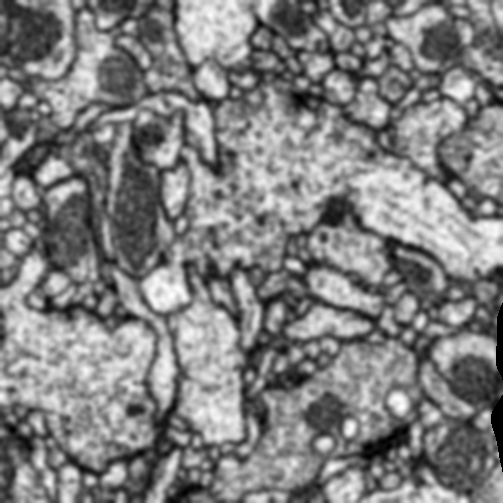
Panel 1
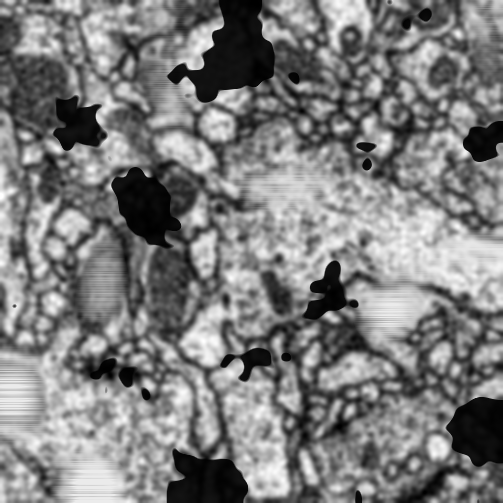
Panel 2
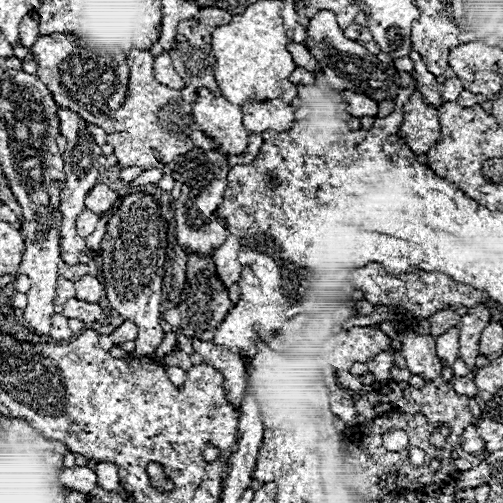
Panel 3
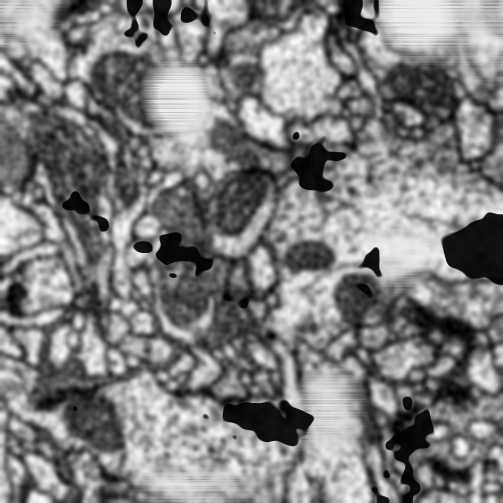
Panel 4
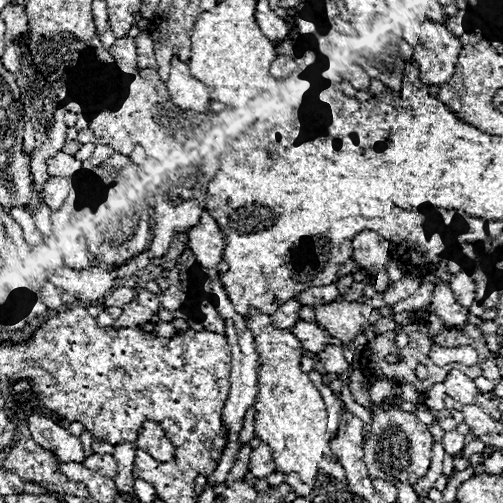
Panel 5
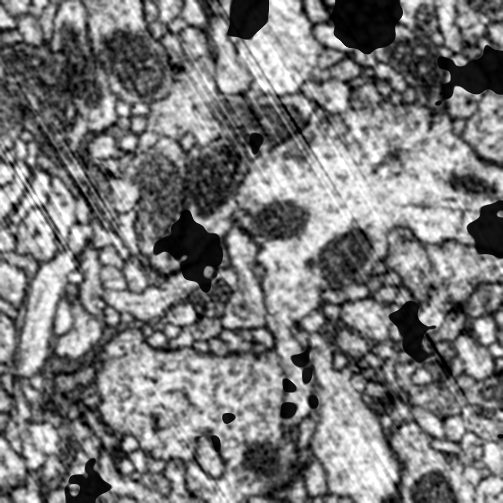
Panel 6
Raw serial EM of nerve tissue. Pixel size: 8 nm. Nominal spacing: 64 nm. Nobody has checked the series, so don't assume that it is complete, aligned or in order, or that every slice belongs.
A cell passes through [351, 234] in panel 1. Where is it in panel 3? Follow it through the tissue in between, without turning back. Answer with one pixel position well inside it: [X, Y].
[387, 290]

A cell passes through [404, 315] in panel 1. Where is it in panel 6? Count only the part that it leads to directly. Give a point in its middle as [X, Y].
[484, 330]

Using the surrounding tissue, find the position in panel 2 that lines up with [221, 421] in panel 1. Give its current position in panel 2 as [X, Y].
[263, 474]

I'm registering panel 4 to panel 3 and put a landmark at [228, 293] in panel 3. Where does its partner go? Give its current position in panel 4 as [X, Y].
[266, 290]

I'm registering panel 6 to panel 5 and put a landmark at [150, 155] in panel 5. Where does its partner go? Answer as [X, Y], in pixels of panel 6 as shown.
[196, 141]

